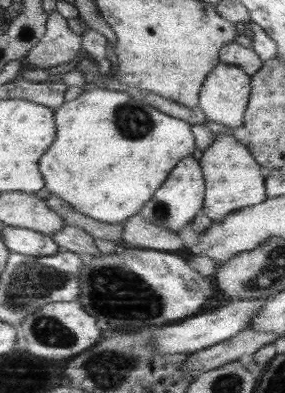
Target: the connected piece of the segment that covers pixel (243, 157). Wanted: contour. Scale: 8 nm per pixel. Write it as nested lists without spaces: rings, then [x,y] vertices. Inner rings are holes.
[[[218,133],[215,143],[201,154],[199,162],[207,184],[203,213],[213,221],[225,219],[231,212],[255,207],[264,203],[267,196],[267,184],[262,176],[262,168],[251,153],[251,149],[236,136]]]

